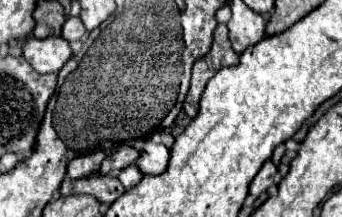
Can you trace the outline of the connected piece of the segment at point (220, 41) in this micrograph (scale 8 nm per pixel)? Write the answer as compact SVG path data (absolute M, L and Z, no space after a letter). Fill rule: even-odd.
M220 23L214 31L214 43L212 43L210 53L200 57L200 61L196 61L196 65L192 69L190 91L188 91L186 101L184 101L184 113L188 117L196 117L198 101L200 101L200 95L202 95L208 79L214 77L214 73L220 71L222 67L230 67L236 63L238 63L238 53L230 45L228 27L224 23Z

